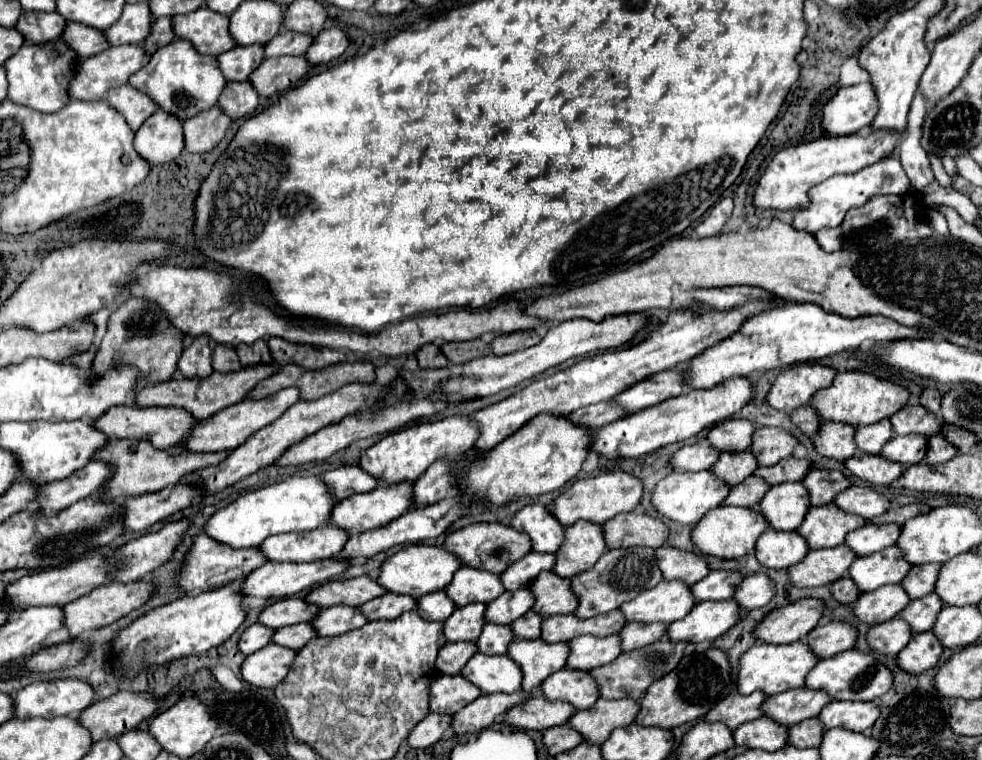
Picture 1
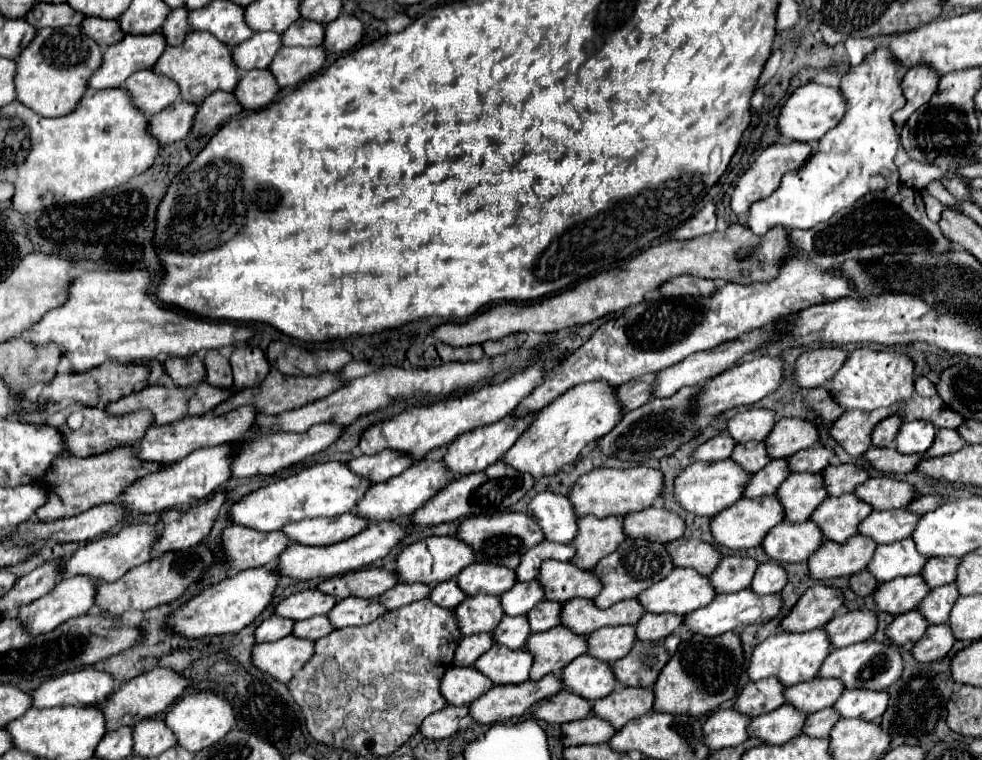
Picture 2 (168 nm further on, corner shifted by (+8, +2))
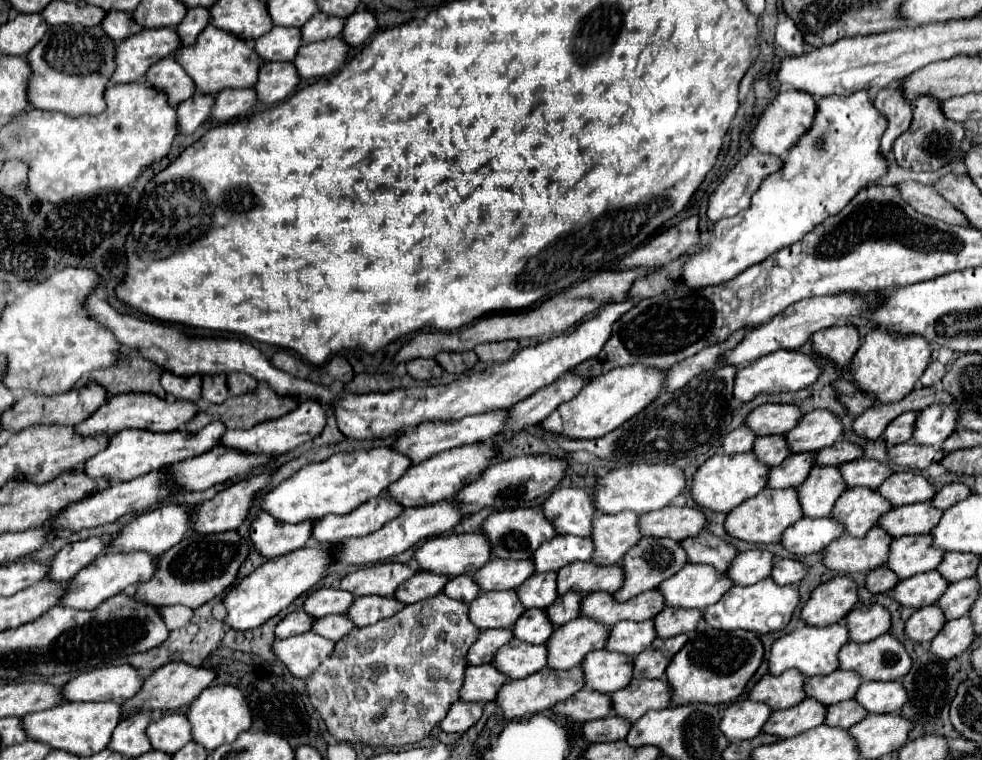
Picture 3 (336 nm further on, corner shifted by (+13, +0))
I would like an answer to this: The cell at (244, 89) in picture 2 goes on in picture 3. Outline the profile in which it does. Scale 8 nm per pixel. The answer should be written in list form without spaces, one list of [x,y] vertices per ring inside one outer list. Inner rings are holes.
[[[265,62],[261,64],[257,94],[261,104],[277,104],[285,100],[299,84],[299,74],[293,62]]]

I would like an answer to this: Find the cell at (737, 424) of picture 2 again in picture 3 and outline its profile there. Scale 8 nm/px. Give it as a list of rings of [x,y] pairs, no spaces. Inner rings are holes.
[[[763,404],[747,416],[747,426],[759,434],[785,434],[801,420],[803,412],[793,404]]]

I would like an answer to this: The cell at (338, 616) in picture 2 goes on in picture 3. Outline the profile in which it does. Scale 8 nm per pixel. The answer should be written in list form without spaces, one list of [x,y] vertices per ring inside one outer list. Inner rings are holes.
[[[361,596],[353,602],[353,606],[349,608],[347,616],[357,624],[357,626],[369,626],[375,624],[383,618],[389,618],[393,614],[397,614],[399,610],[403,610],[405,604],[397,602],[397,598],[393,596]]]

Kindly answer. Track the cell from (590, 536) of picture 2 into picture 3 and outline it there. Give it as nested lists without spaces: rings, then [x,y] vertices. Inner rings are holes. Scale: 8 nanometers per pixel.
[[[621,512],[621,514],[595,514],[593,534],[595,552],[593,562],[601,566],[619,564],[627,550],[637,546],[643,538],[639,530],[639,514]]]

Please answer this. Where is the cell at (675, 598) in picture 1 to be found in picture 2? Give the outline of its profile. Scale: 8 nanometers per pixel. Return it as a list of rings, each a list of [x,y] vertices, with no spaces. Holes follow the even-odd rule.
[[[674,568],[670,576],[652,584],[636,600],[646,612],[652,614],[678,614],[686,616],[706,606],[716,596],[706,576],[700,576],[692,568]]]

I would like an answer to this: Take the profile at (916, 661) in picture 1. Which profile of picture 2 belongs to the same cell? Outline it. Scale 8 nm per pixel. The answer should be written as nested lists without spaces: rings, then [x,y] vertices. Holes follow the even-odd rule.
[[[938,624],[938,626],[928,626],[926,636],[918,640],[918,644],[912,646],[912,656],[916,660],[922,660],[924,664],[930,664],[934,660],[942,660],[954,644],[954,636],[948,628],[948,624]]]

